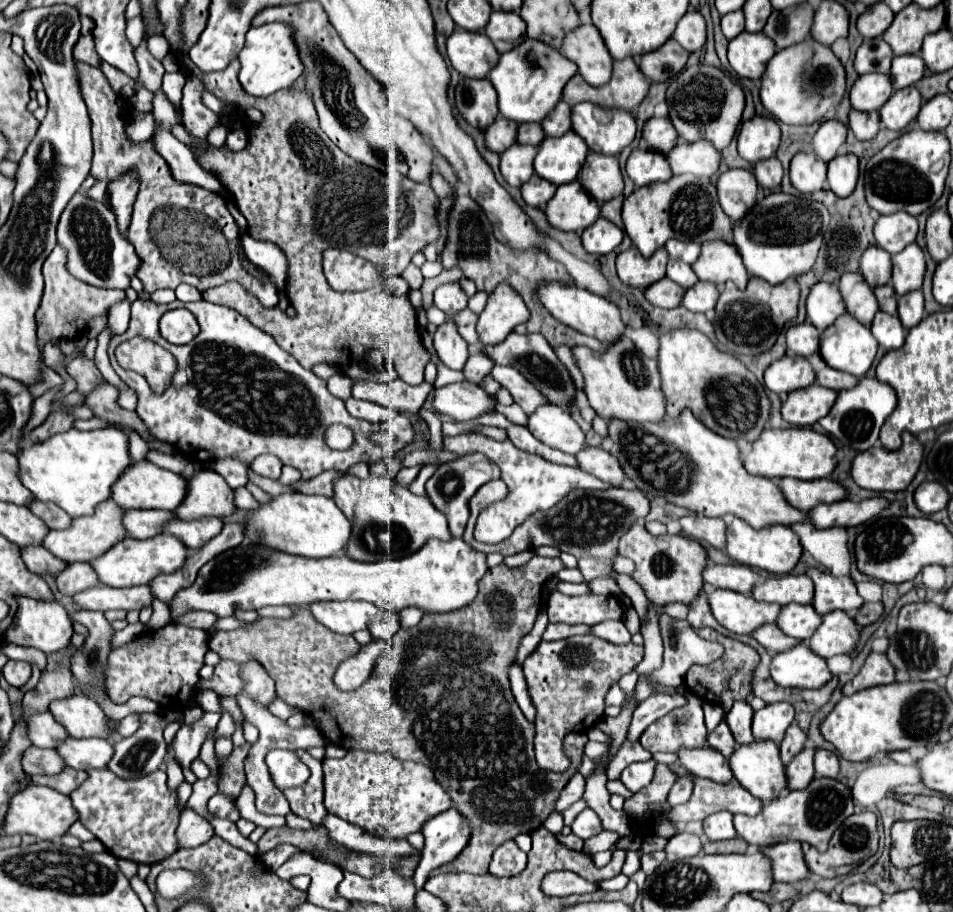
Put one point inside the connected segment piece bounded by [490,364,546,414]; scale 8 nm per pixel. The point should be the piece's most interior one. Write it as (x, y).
(526, 397)

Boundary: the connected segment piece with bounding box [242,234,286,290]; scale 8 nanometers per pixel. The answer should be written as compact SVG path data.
M244 234L242 250L244 250L244 256L250 260L250 264L256 266L260 272L264 272L264 276L268 276L268 280L278 290L286 286L286 256L276 244L262 242L262 240L256 242L254 238Z

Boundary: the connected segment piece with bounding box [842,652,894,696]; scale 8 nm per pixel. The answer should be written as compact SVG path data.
M872 652L872 654L868 654L860 672L848 684L842 686L842 694L852 696L858 690L872 688L872 686L878 686L878 684L890 684L890 682L894 682L892 664L888 662L888 658L884 654Z

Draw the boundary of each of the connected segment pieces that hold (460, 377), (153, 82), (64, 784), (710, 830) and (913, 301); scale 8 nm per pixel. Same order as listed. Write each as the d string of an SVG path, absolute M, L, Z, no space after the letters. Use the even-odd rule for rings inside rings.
M430 354L430 362L434 362L436 368L438 368L438 376L436 376L436 382L434 382L436 388L442 388L450 382L464 382L466 380L462 372L456 372L456 370L450 370L448 366L444 366L436 354Z
M142 42L140 48L136 48L136 60L138 60L138 68L140 68L138 84L150 92L162 92L164 66L148 54L146 42Z
M66 766L60 774L54 776L30 776L30 782L40 786L50 786L62 794L70 794L74 788L78 788L84 782L84 776L86 776L84 772Z
M716 812L704 818L704 834L710 840L728 840L736 836L730 812Z
M920 290L908 292L898 298L898 316L906 330L916 326L924 316L924 298Z

